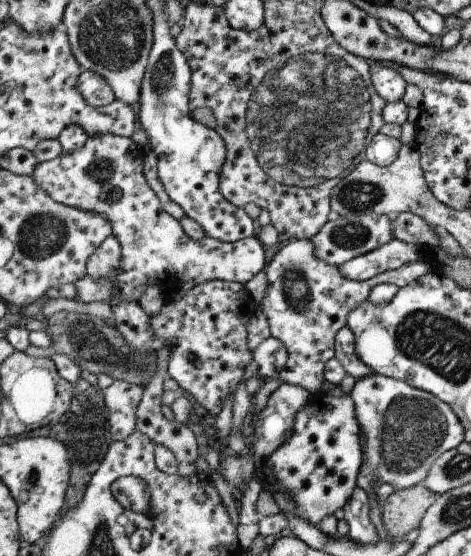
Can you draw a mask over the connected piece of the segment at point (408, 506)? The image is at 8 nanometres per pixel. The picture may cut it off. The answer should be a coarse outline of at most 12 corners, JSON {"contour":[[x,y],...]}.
{"contour":[[423,483],[394,492],[382,508],[394,540],[421,526],[438,500]]}

